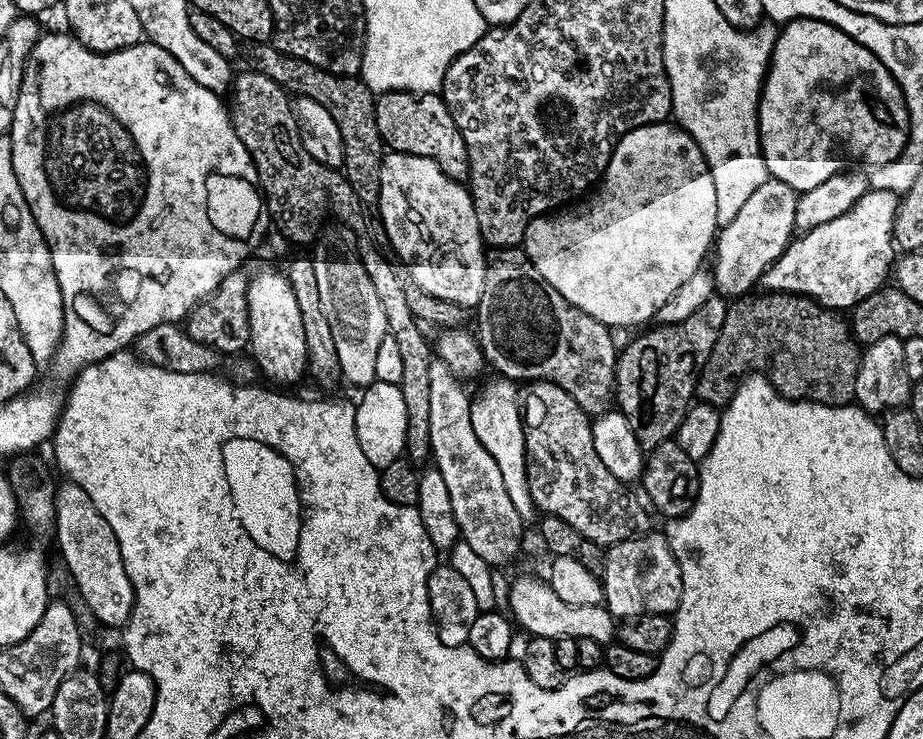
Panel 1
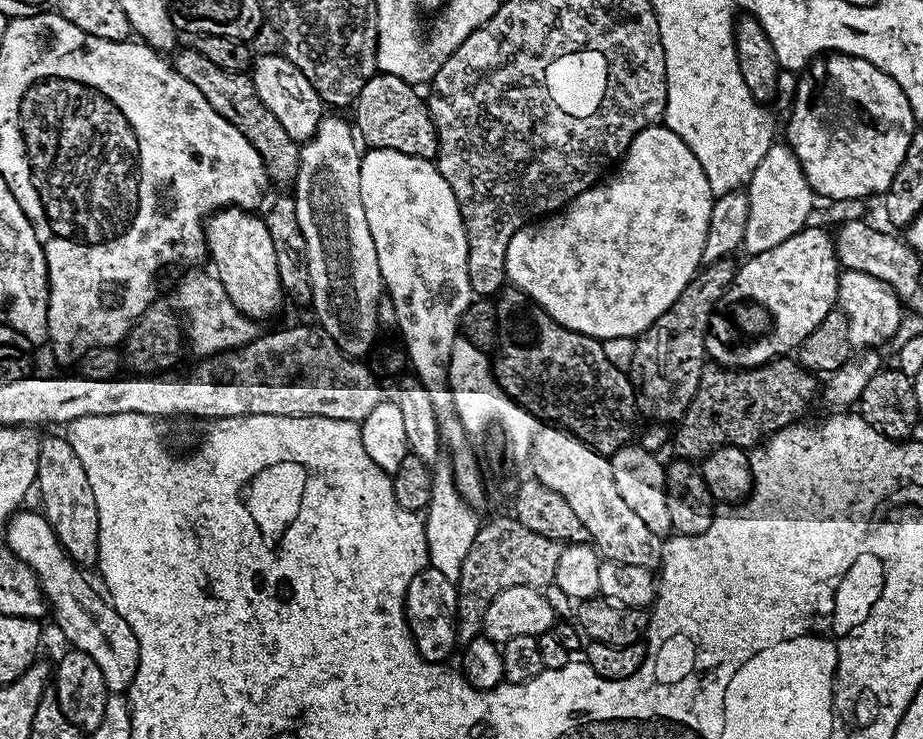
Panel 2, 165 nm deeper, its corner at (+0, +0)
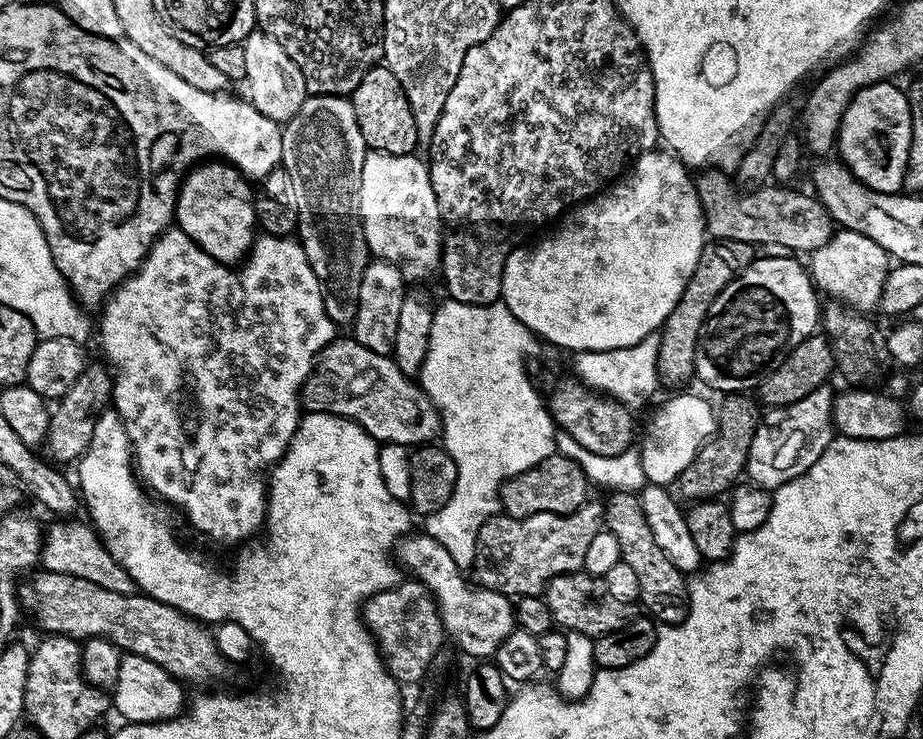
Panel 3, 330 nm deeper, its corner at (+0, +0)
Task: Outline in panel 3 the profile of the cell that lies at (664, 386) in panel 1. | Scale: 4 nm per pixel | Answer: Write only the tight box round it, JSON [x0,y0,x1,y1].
[657,240,754,384]

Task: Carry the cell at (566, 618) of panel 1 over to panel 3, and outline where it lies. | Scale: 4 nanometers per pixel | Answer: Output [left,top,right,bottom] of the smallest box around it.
[394,534,517,658]

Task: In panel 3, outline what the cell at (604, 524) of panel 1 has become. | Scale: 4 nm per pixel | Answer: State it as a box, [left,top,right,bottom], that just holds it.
[604,491,688,625]

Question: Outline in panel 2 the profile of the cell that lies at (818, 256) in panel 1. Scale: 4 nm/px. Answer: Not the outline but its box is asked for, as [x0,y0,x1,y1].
[704,226,840,368]

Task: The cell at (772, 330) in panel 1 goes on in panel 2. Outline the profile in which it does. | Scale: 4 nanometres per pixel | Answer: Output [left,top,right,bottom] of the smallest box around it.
[674,358,818,462]

